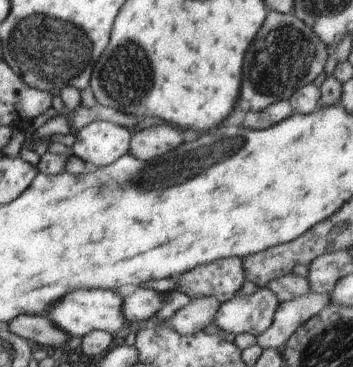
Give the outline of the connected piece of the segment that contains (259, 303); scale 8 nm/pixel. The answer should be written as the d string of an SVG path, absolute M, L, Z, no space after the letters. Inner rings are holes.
M262 287L250 295L235 295L221 303L214 316L214 324L228 334L257 336L270 328L279 303L269 287Z

